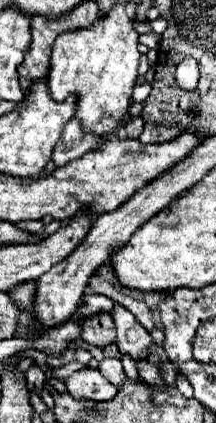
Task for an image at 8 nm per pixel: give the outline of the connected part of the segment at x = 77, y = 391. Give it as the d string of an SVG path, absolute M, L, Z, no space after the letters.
M83 367L75 371L67 381L67 391L77 399L91 399L91 401L109 401L115 397L117 387L109 383L99 369Z

